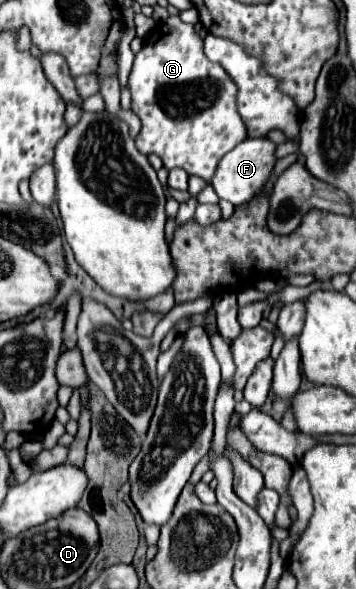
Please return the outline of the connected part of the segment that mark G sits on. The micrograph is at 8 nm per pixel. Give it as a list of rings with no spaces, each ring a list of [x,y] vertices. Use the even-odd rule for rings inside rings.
[[[169,16],[165,22],[145,38],[143,48],[135,54],[135,62],[129,74],[131,90],[131,110],[141,118],[141,132],[135,138],[137,150],[141,154],[157,154],[165,168],[183,168],[187,174],[211,180],[219,160],[239,142],[247,138],[247,128],[237,112],[237,84],[229,80],[229,74],[205,58],[203,38],[195,32],[193,24],[181,22],[179,16]]]

